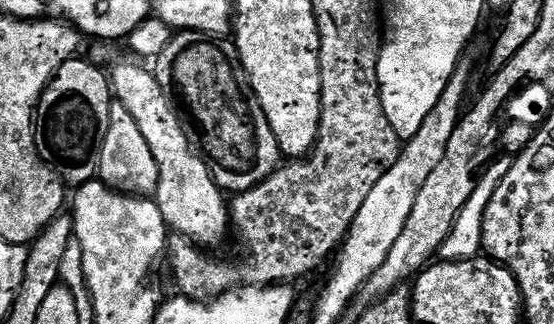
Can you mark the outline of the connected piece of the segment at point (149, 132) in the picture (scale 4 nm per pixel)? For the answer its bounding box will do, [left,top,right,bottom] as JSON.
[110,61,230,248]

